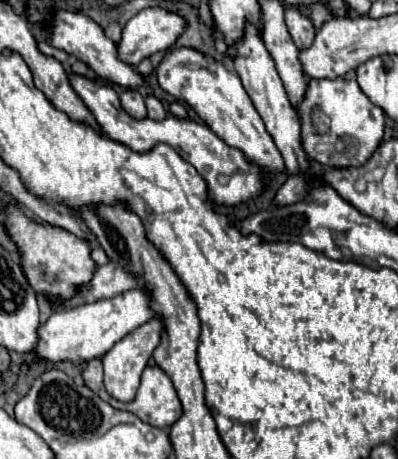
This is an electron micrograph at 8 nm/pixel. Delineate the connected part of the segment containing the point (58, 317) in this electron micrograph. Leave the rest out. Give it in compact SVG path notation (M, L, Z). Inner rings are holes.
M139 288L129 290L125 294L107 298L107 300L97 300L93 304L83 304L77 308L61 308L55 310L45 322L41 322L37 334L37 346L33 348L31 354L37 354L41 360L47 362L89 362L93 358L101 358L105 352L109 352L125 334L133 332L141 324L149 322L155 316L155 312L149 308L149 298L147 292Z

